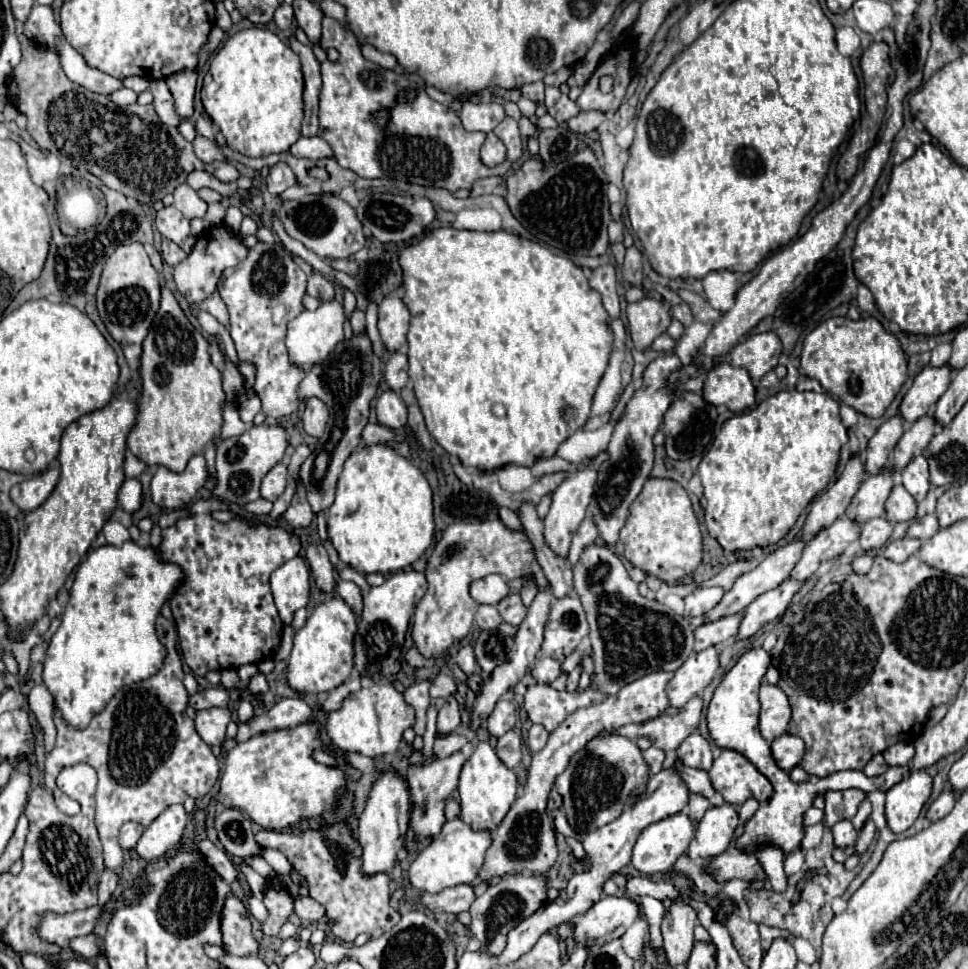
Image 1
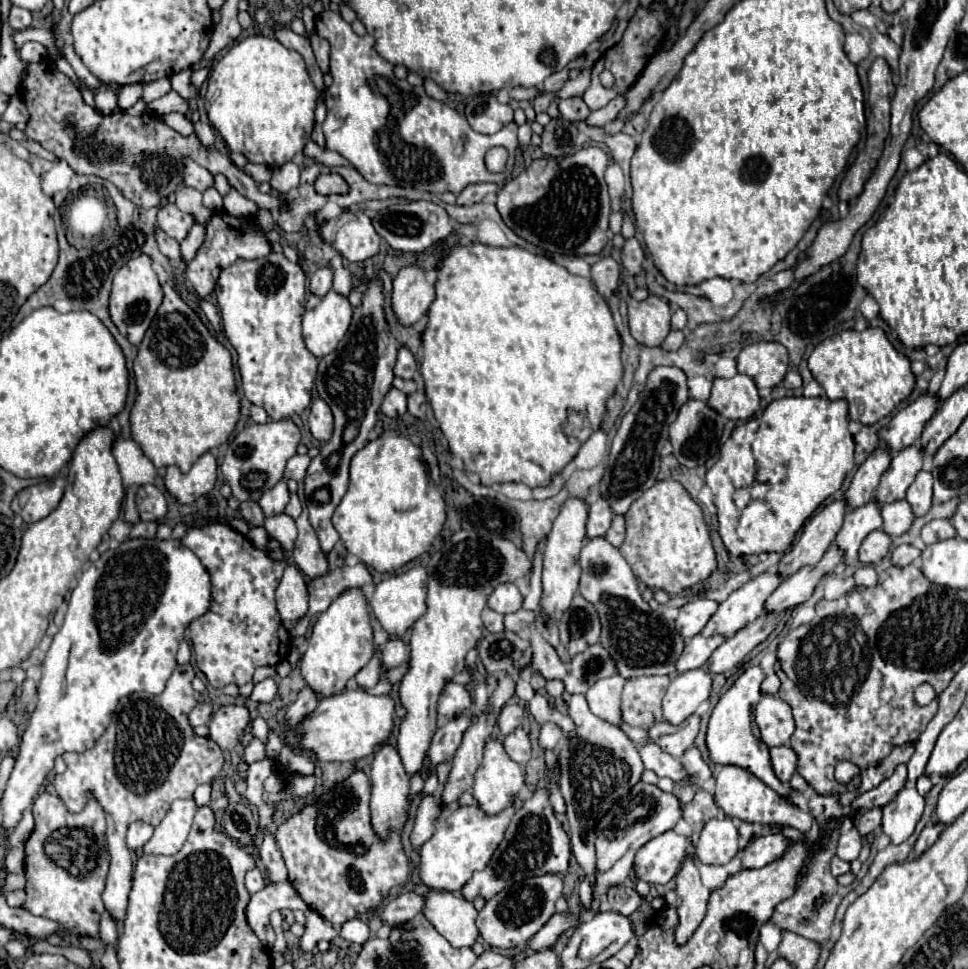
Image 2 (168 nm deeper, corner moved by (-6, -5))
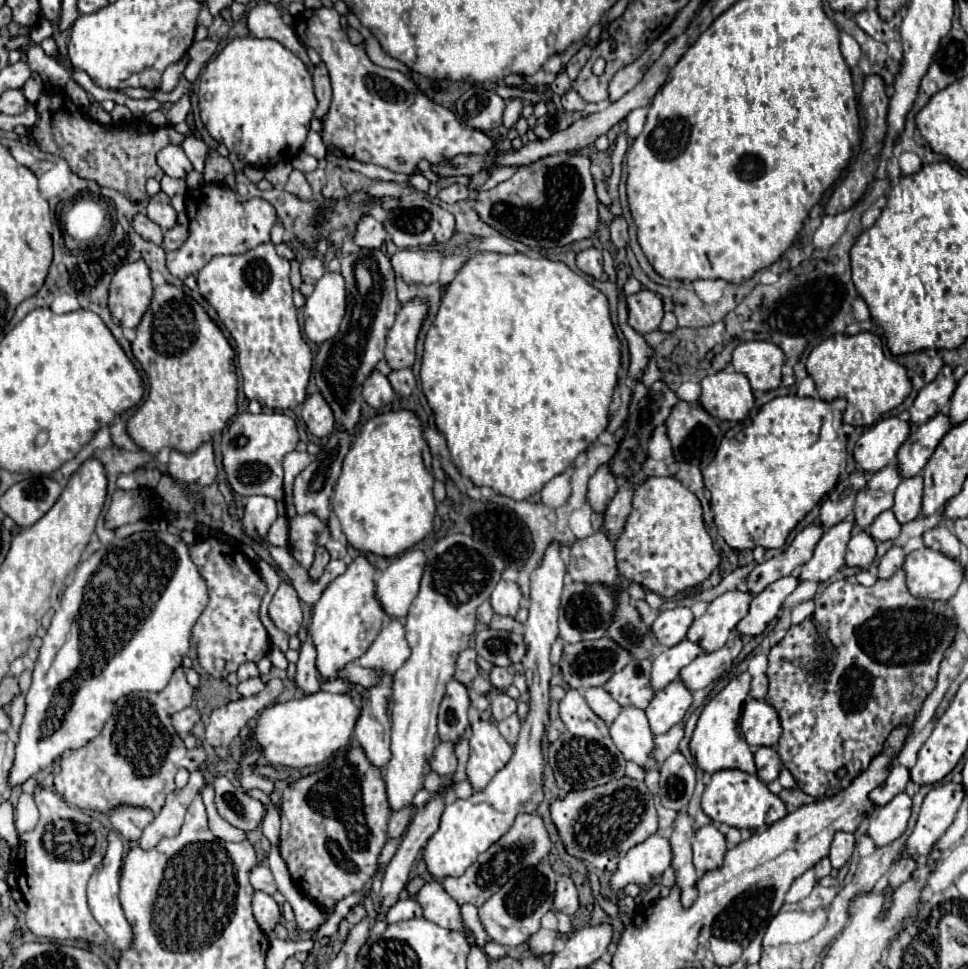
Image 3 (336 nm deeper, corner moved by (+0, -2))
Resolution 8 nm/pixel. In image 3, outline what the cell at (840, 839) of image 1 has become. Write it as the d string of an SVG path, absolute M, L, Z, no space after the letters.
M837 832L833 842L831 842L831 850L829 850L829 860L833 868L841 868L849 858L851 852L855 848L855 838L849 832Z

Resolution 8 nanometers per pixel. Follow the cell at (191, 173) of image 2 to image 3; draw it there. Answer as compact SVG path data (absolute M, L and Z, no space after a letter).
M169 144L167 148L163 148L157 154L157 164L171 178L185 178L185 174L189 170L193 170L193 166L191 166L189 158L185 156L185 152L181 150L181 146L175 146L175 144Z

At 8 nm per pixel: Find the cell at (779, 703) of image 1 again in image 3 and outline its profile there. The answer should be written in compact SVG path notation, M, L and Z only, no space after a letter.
M747 698L741 714L741 732L751 748L775 746L781 736L781 722L775 708L763 700Z

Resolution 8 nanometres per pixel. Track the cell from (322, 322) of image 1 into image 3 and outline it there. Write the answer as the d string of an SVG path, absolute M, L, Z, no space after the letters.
M325 272L303 308L305 334L311 342L323 344L339 332L339 324L347 308L345 298L347 292L343 276L337 272Z

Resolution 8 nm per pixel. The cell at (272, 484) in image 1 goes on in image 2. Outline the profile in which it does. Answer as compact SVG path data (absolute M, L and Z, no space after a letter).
M281 479L279 483L275 483L275 487L263 493L263 497L259 499L259 505L265 515L279 515L283 513L287 501L289 501L289 489L287 489L287 483Z

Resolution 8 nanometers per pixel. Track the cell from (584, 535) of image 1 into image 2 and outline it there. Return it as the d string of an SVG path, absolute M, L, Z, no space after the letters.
M599 497L595 503L589 507L589 519L587 519L587 539L603 537L611 525L611 509L607 507L607 501Z

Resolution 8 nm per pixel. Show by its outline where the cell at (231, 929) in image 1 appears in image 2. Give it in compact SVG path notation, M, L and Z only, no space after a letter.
M289 881L271 883L259 893L251 895L251 901L245 909L247 923L251 931L259 937L261 947L269 951L273 949L273 943L275 943L275 931L269 925L269 911L273 909L307 909L307 905Z

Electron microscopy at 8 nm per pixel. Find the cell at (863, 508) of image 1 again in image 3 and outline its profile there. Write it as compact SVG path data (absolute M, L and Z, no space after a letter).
M845 520L827 532L823 532L821 540L817 542L817 548L813 552L813 558L801 568L799 580L813 580L813 582L825 582L831 576L837 574L837 570L845 564L845 550L851 538L853 522Z

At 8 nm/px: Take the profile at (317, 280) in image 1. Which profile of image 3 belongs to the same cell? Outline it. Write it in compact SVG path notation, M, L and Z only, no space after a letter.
M305 258L305 260L301 260L299 262L301 266L299 266L299 272L301 272L301 278L303 278L303 282L307 282L307 284L317 284L317 280L325 274L325 266L323 266L323 262L319 260L319 258Z

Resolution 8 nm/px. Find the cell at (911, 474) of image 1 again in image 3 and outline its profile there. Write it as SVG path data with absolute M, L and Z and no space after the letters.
M905 478L895 490L893 512L899 524L907 524L915 520L921 512L921 496L923 496L923 478Z

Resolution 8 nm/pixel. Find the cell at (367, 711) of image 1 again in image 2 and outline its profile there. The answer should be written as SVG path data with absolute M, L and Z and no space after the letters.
M347 689L339 695L323 697L317 709L297 727L301 747L313 751L319 761L357 761L387 743L395 723L395 701L389 695L371 695L363 689Z

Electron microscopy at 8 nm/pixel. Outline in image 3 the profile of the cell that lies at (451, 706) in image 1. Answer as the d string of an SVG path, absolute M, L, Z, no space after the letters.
M441 742L431 758L431 770L439 774L439 778L451 778L455 768L457 768L457 756L453 752L453 744Z

